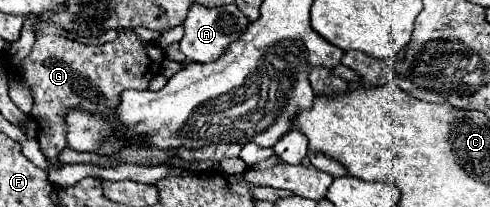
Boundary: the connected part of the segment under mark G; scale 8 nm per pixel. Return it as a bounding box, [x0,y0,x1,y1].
[17,30,161,170]

